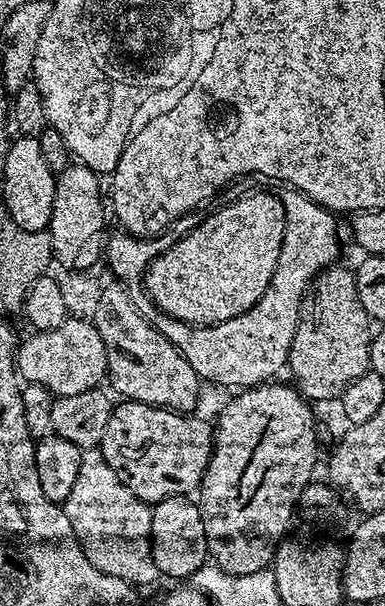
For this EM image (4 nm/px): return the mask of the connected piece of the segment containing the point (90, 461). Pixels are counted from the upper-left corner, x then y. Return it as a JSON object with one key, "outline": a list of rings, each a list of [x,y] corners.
{"outline":[[[85,448],[79,476],[62,505],[81,547],[97,571],[140,587],[159,580],[154,558],[150,556],[151,513],[153,508],[136,497],[116,477],[101,448]]]}

